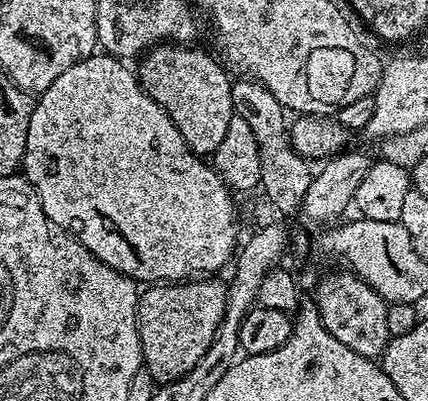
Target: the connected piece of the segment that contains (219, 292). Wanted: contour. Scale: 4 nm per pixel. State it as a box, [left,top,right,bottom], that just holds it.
[138,279,228,383]

